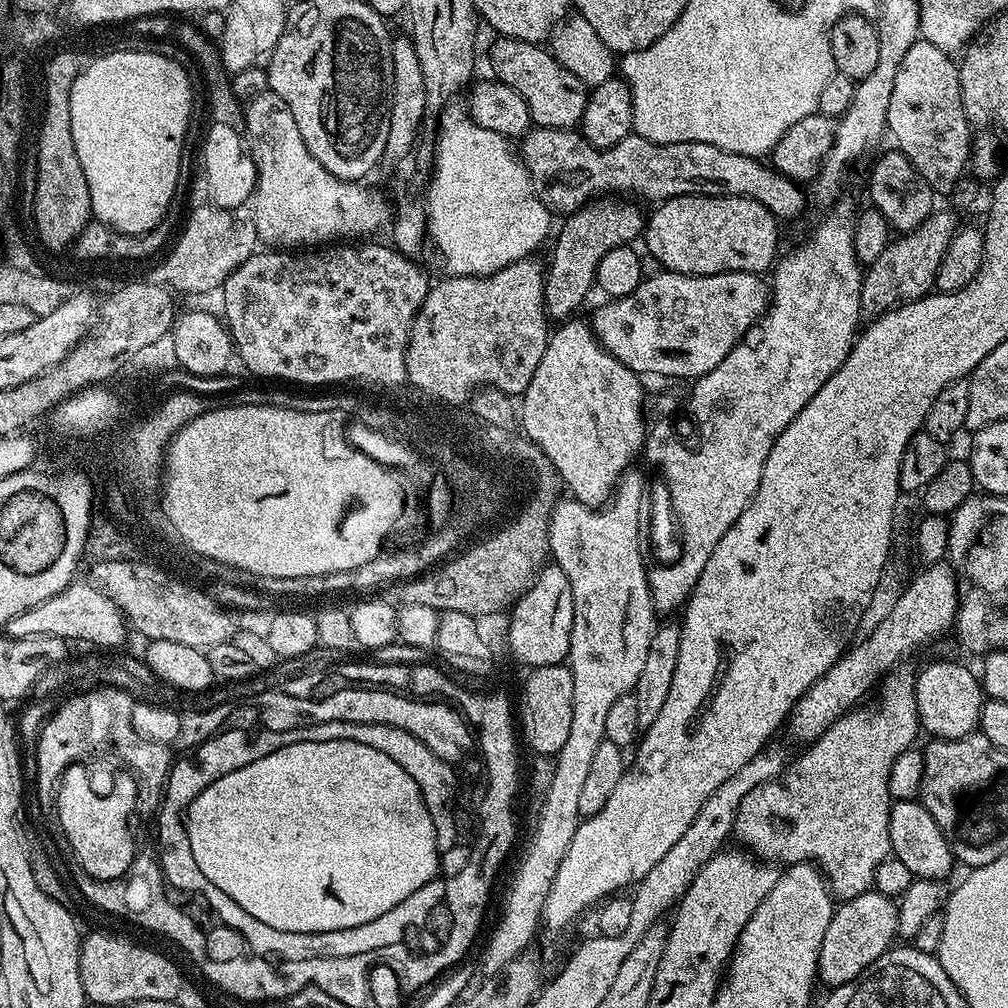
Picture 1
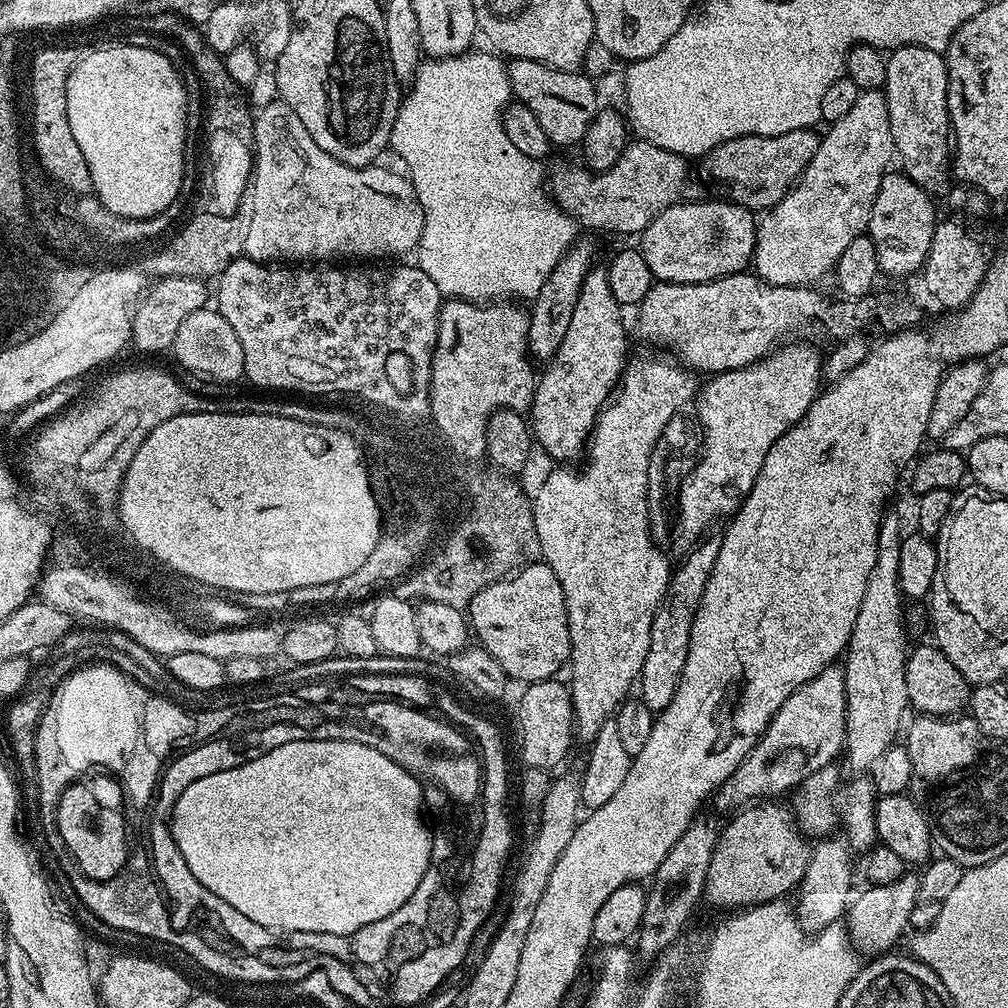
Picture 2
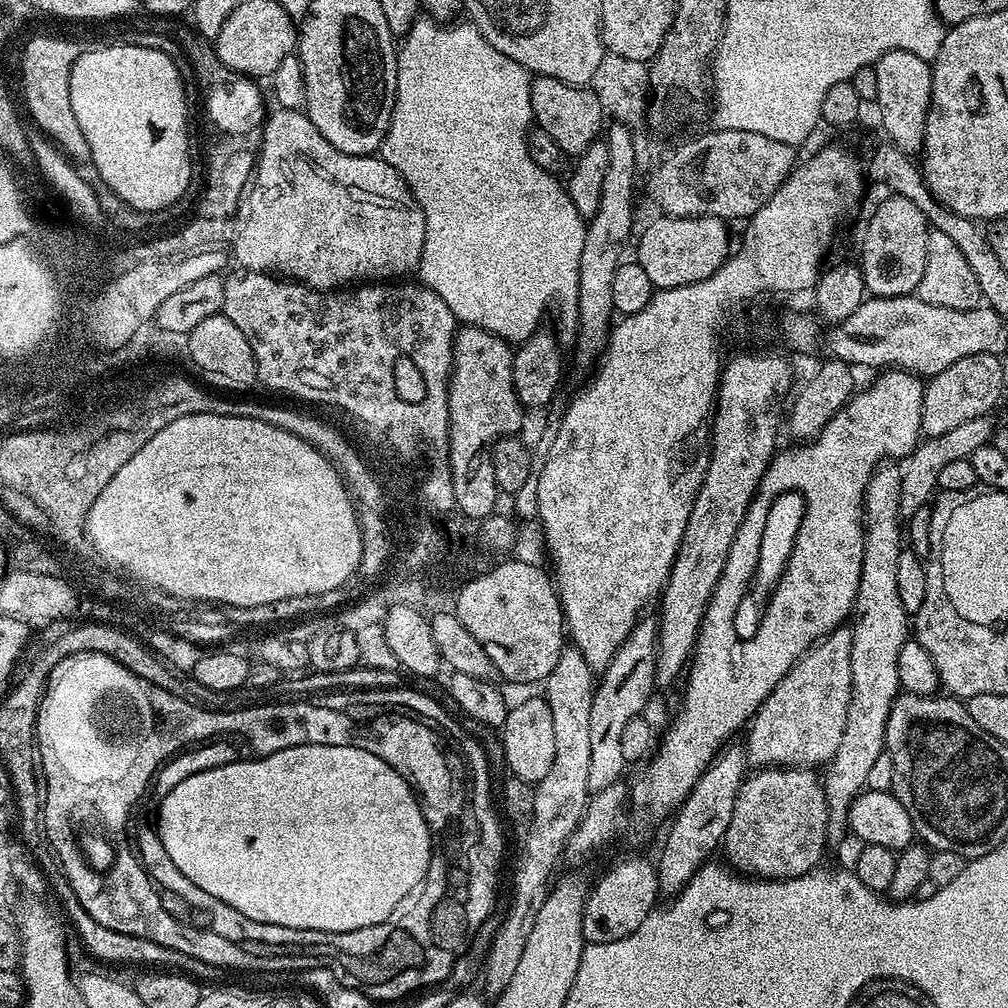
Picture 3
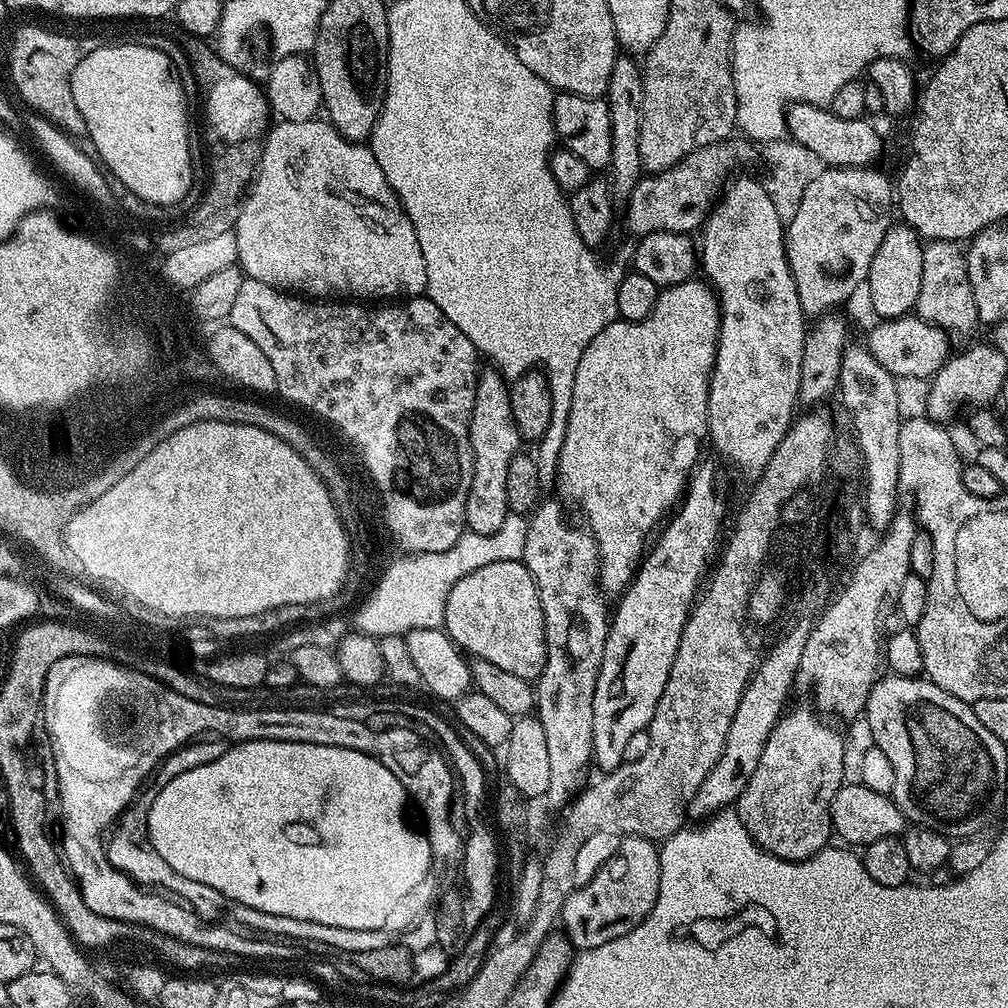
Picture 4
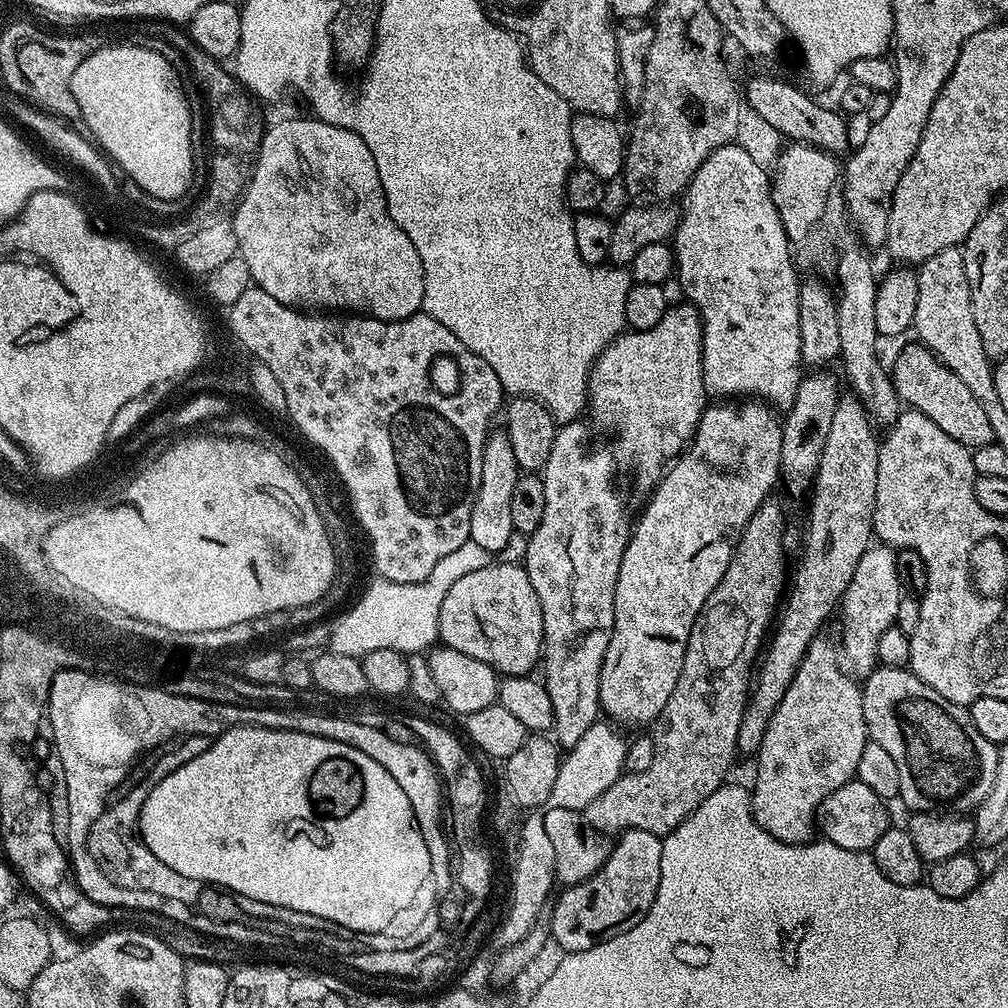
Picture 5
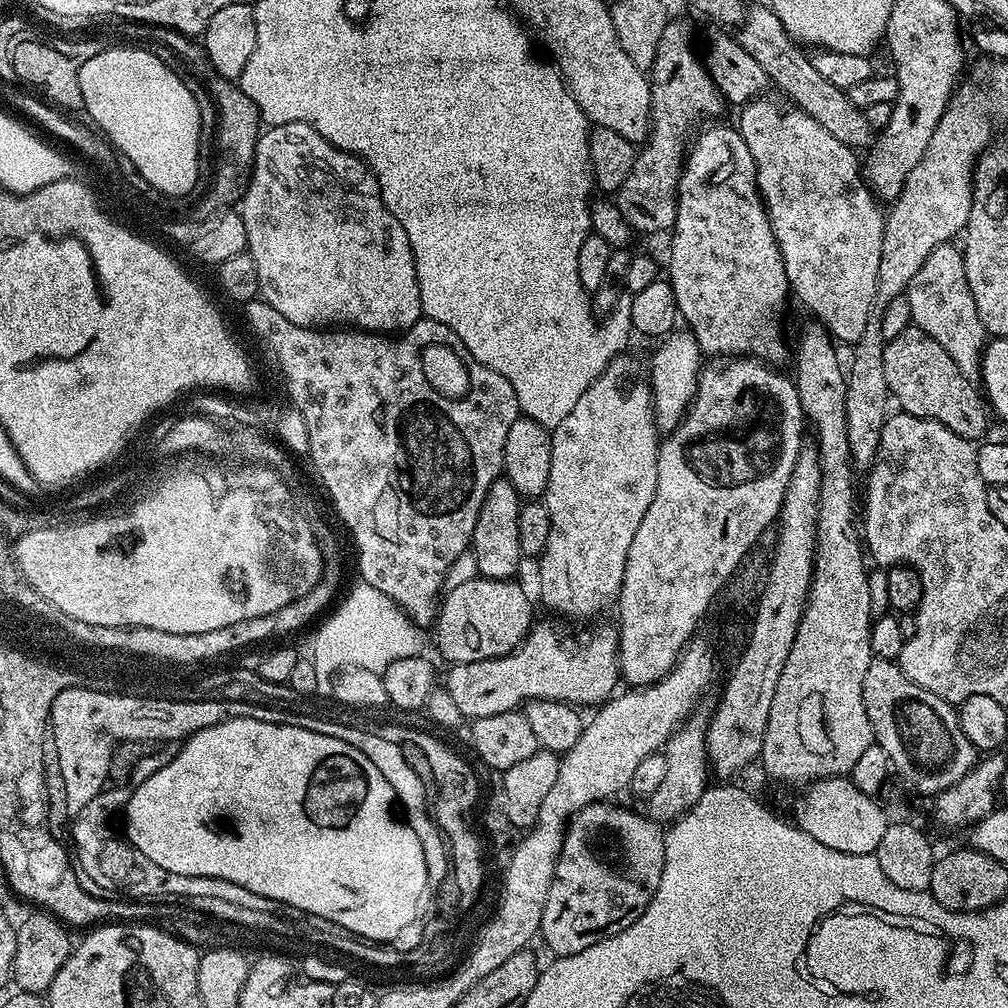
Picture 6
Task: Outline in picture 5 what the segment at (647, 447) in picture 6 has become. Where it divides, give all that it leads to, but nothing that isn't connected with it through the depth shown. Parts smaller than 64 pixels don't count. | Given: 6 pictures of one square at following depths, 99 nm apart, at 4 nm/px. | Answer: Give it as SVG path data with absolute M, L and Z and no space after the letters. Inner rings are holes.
M575 419L556 429L554 447L550 449L550 458L542 469L546 510L538 530L527 537L528 545L522 561L530 578L530 586L534 586L542 606L542 683L554 705L554 739L564 750L576 745L578 738L582 738L582 734L586 734L586 730L597 723L602 712L600 671L610 646L610 634L614 630L614 590L618 586L618 566L630 535L628 508L624 505L623 494L616 489L617 461L609 449L608 453L604 448L592 448L592 440L588 437L589 425L580 423L579 419Z

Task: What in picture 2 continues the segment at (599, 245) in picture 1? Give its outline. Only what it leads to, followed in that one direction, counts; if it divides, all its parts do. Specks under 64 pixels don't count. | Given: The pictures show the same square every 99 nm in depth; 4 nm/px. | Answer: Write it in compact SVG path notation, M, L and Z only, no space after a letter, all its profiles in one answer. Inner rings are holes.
M584 238L577 239L566 255L560 259L558 266L542 282L542 290L531 301L528 312L528 355L533 361L547 362L562 346L562 338L566 338L566 330L570 326L570 318L574 314L574 306L578 302L578 290L582 290L582 282L588 271L594 266L596 248Z

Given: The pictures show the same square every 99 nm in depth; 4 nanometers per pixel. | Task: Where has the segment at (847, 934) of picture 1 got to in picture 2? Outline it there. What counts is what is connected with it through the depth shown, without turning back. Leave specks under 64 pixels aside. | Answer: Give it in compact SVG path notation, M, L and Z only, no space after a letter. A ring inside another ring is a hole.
M908 870L902 878L898 878L898 882L890 882L890 886L873 884L865 889L865 892L860 897L857 895L846 909L848 935L858 945L861 953L884 954L895 949L892 947L899 942L900 935L906 930L909 931L911 912L921 899L920 878L915 871Z

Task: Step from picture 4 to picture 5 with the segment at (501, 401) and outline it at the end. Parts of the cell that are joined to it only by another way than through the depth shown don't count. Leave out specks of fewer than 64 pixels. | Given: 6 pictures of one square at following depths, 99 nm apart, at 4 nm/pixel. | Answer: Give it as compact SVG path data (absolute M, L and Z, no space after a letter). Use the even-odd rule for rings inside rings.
M493 431L484 444L482 456L482 486L478 486L478 498L474 502L474 510L470 510L469 540L478 542L482 550L493 554L503 553L504 548L514 535L514 517L510 515L510 501L514 499L514 486L518 486L518 478L522 474L518 462L514 459L514 450L510 450L510 442L503 431Z

